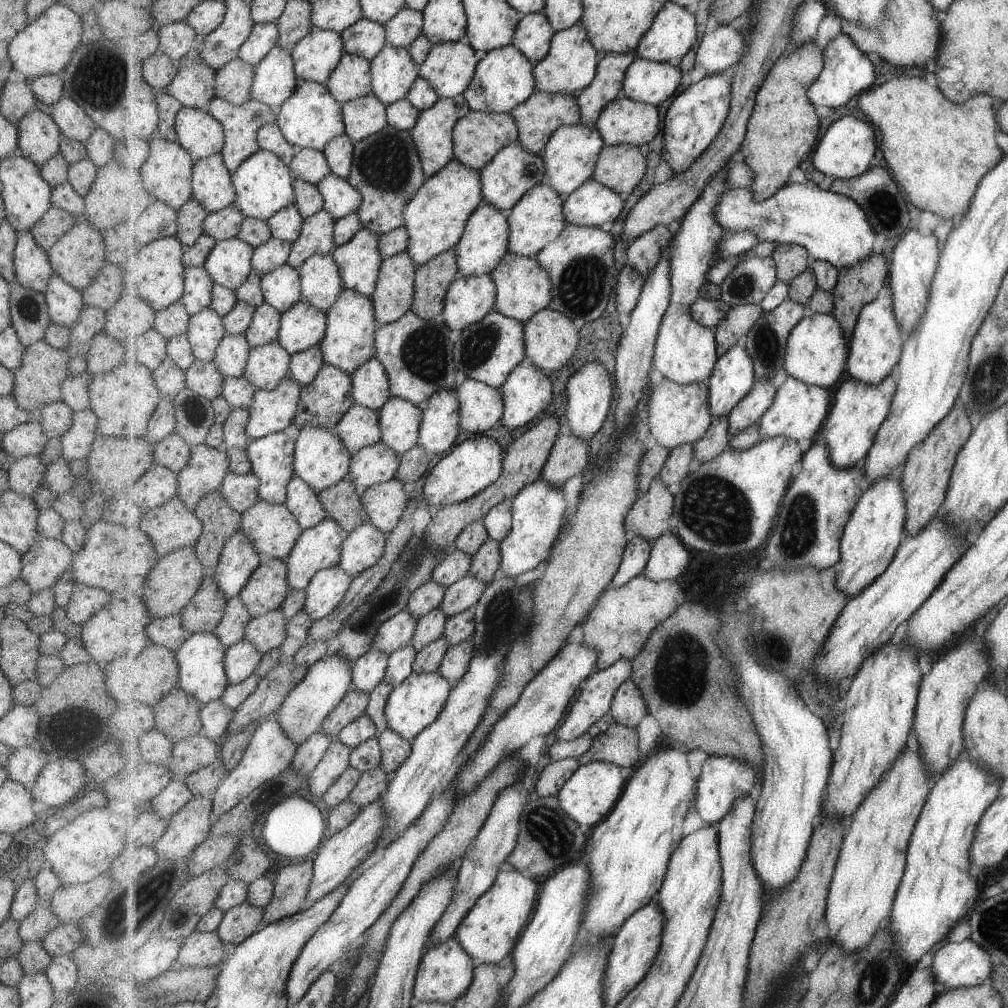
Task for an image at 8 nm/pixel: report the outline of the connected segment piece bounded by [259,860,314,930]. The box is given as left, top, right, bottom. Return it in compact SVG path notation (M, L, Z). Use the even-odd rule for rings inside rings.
M314 860L303 861L299 864L292 862L279 870L275 880L274 895L264 909L265 914L259 930L301 911L313 882Z

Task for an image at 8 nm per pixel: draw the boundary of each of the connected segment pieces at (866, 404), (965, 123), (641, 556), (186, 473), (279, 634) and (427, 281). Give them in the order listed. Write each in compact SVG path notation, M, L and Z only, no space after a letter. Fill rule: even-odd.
M895 372L889 375L881 384L872 385L845 377L833 391L833 407L830 415L817 436L816 442L828 444L832 461L839 468L851 468L864 462L867 453L871 450L874 440L890 415L894 402L898 382Z
M909 76L893 78L859 96L860 110L876 128L884 158L893 171L897 184L903 188L907 200L923 210L933 211L948 221L957 216L966 216L982 178L1006 155L997 144L997 134L1001 131L997 102L998 100L991 95L975 95L966 103L959 104L948 99L939 86L934 88L923 78Z
M637 535L631 536L628 545L625 547L625 554L615 578L612 580L612 588L618 589L625 586L632 578L643 574L653 542Z
M201 443L192 447L189 462L178 472L179 496L190 509L196 509L201 499L210 492L219 489L230 471L231 461L225 449L218 449Z
M277 609L266 615L255 617L246 626L245 640L255 643L266 654L286 642L288 616Z
M456 249L443 251L427 264L419 266L412 310L425 320L440 318L446 307L447 291L460 277Z

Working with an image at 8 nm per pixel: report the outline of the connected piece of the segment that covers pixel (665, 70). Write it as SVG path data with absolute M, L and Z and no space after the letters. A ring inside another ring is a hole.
M639 57L627 71L623 96L659 106L677 94L681 76L683 72L677 63L660 63Z

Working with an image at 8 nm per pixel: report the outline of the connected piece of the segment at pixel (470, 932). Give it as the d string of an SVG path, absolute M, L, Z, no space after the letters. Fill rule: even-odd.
M504 867L491 887L459 925L455 936L463 948L474 958L477 964L501 962L507 954L512 954L515 945L526 930L538 904L539 884L531 878L525 878L521 871Z

